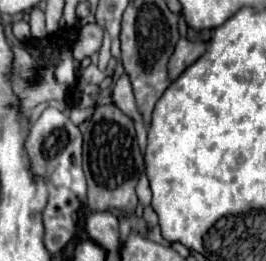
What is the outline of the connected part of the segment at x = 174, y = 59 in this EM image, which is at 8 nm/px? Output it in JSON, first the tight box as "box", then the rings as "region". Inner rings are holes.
{"box":[169,38,205,82],"region":[[[181,38],[177,42],[177,48],[173,50],[173,56],[169,58],[169,80],[173,82],[175,78],[179,78],[181,72],[187,66],[191,66],[203,52],[205,52],[203,42],[189,42],[189,40]]]}

